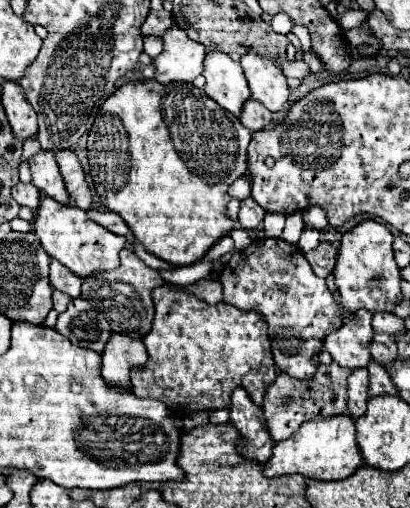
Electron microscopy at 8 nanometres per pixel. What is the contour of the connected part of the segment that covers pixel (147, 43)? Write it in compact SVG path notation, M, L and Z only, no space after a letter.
M144 36L144 52L150 56L150 58L156 58L160 52L162 52L162 38L156 38L156 36Z

